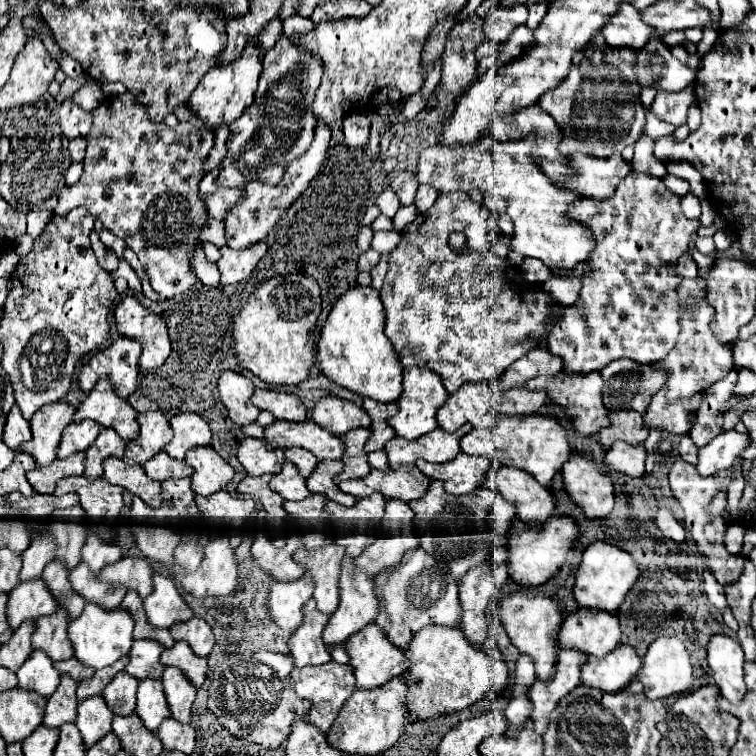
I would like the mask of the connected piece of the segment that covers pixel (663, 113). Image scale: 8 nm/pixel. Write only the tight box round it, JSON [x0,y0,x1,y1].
[650,90,694,126]

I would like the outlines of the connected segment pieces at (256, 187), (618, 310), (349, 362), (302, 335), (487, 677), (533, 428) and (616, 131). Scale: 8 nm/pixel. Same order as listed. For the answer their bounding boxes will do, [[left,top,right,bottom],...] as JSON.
[[224,122,332,250],[546,172,700,372],[318,286,404,402],[234,274,320,384],[404,626,508,720],[460,414,572,486],[538,46,646,158]]

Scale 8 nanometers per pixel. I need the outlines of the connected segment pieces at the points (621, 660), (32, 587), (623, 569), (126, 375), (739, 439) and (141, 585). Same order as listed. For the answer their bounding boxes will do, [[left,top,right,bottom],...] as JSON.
[[582,644,642,692],[8,578,58,630],[574,540,640,612],[80,336,142,398],[698,430,750,476],[98,558,154,598]]

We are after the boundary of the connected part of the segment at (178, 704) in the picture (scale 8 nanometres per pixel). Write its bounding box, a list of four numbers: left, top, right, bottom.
[162,666,198,724]

